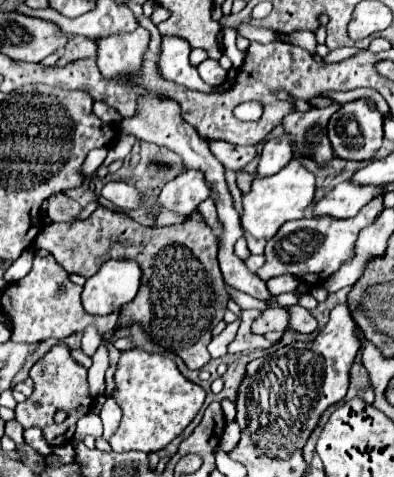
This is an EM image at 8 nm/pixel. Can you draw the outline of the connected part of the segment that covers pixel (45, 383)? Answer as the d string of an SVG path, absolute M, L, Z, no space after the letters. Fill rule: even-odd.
M64 344L54 346L40 362L36 362L30 370L30 378L34 380L34 392L32 396L16 406L16 420L24 428L38 426L44 432L44 438L50 446L60 446L72 440L76 422L90 412L92 398L88 394L88 374L86 368L82 368L78 362L72 360L70 350ZM62 410L66 412L66 420L62 424L54 422L54 414Z

